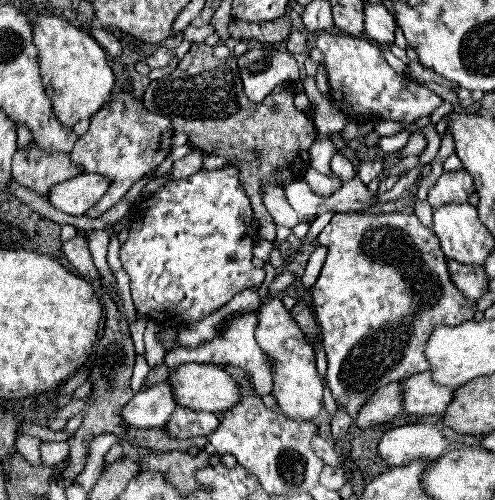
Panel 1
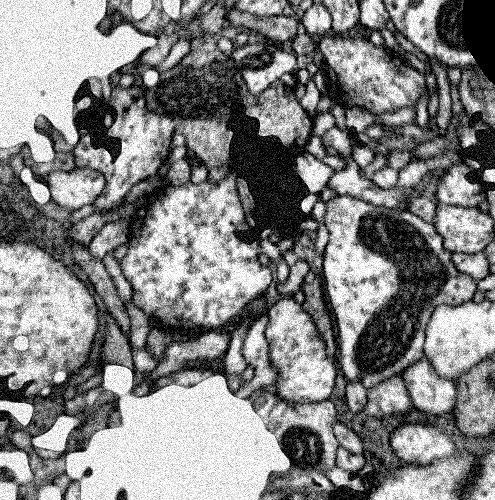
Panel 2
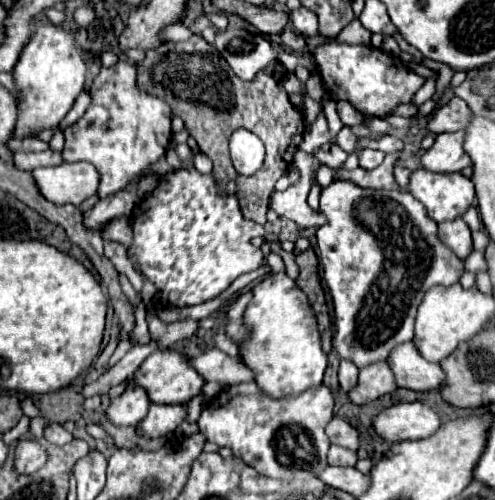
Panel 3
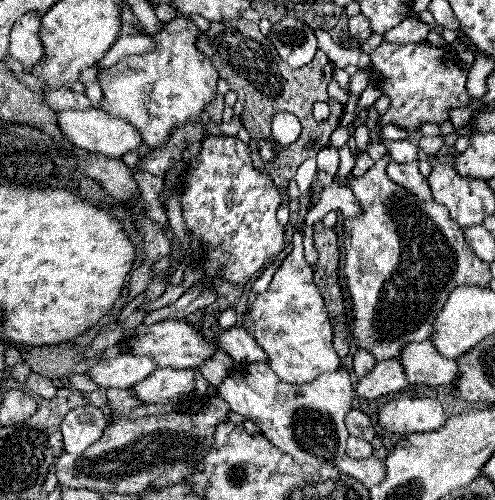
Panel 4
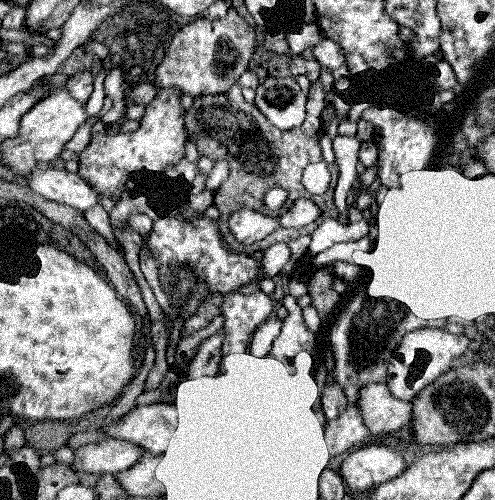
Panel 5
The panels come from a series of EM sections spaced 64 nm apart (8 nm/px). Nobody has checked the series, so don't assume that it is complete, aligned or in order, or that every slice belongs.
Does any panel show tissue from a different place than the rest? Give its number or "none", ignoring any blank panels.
none

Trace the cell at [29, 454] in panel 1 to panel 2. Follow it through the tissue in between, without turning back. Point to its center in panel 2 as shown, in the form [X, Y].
[23, 440]

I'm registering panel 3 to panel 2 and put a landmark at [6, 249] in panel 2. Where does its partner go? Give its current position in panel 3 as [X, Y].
[12, 249]

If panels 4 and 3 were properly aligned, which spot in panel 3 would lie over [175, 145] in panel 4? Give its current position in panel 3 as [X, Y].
[127, 185]

